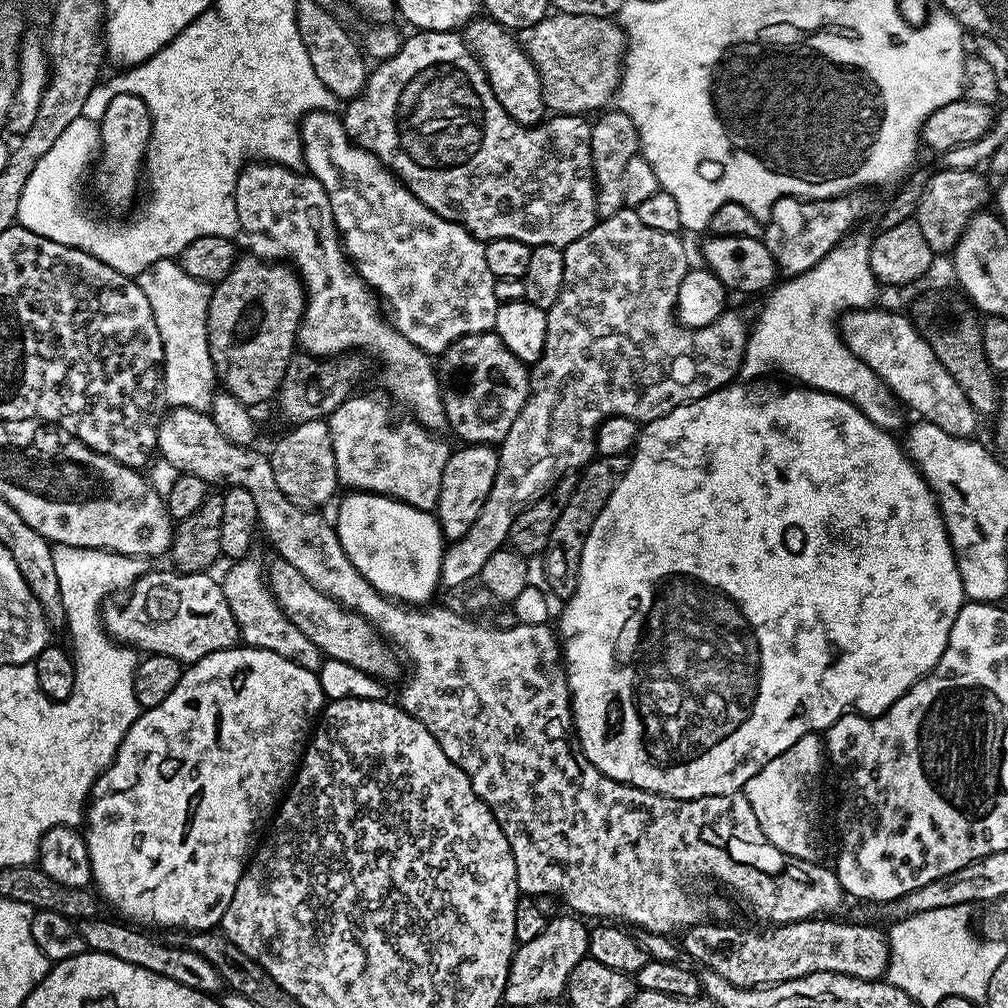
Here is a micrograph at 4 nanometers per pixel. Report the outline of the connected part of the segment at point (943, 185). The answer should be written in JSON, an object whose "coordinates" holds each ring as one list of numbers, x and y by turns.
{"coordinates":[[944,168,940,172,933,171,929,178,929,184,917,204,914,215,917,226,922,230,926,242,930,242,933,253,951,253,960,240,968,219,978,211,981,211,984,199,988,196,988,184,976,170,954,170]]}

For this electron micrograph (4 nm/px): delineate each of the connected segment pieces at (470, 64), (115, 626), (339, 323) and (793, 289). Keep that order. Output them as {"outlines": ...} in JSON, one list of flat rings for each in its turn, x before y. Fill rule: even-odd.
{"outlines":[[[419,30,411,33,409,40,401,43,398,51,388,60,379,61,367,73,367,80,364,88,352,99,349,99,343,106,342,119,344,130,352,139,353,144,365,148,367,152,380,159,380,163,389,169,393,176,408,187,434,214,438,214,447,220,453,220,455,224,461,224,470,235,475,236,481,242,497,240,498,238,514,238,518,242,526,242,529,246,554,246,555,248,567,248,570,242,582,238,590,229,598,223,596,215,596,190,590,186,590,176,587,171,572,172,568,176,568,168,564,164,528,164,528,143,532,140,533,129,531,127,514,122,506,110,494,98,490,90,490,82,486,78,484,68,479,60,473,56,467,44,464,43,463,35,459,31,454,32,421,32]],[[167,571,145,572,127,589,128,597,121,604,107,605,102,619,109,636,133,650,169,656,184,666,206,658,206,654,237,647,241,643,240,631,230,614,221,581,208,576,212,574,207,571,183,574]],[[248,162,241,168,236,183,236,205,243,239,248,239,247,251,261,260,291,262,304,284,306,299,304,317,300,319,299,347,307,355,321,358,357,350,377,356,385,390,413,412,409,413,416,423,429,432,443,433,448,428,448,419,442,406,437,369,433,361,428,361,429,353,414,346,385,317,380,317,381,301,344,254,324,187,300,170,283,168,281,164]],[[852,234,847,237,836,249,826,258,822,258,811,268,809,272,803,272,800,276,794,276,777,283,775,287,767,293,768,301,764,304,764,309,760,312,760,317,756,320,756,325,751,325,748,333,748,345,744,348,744,360,740,363,739,375,745,381,752,382,760,376,768,367,773,364,776,368,781,368,788,376,793,376,797,385,806,388,817,388,819,392,829,392,835,396,841,396,844,400,849,400,870,422,874,422,884,432,895,433,896,428,903,429,905,409,902,407,896,395,888,389,885,384,844,345,844,340,840,336,840,329,837,321,845,312,854,308,871,308,877,303,876,288,878,281,876,275,870,270,868,261,869,237,856,236]]]}

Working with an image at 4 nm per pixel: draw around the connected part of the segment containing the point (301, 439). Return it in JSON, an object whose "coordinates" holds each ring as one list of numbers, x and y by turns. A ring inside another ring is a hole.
{"coordinates":[[327,419,311,420,301,424,292,424,289,429,289,432,273,446,272,452,270,451,274,482,278,482,278,490,282,490,282,494,286,494,286,498,290,498,290,502,309,510,319,509,321,507,319,504,326,503,335,494,336,488,338,489,336,467,334,466,334,446,330,438,328,421]]}

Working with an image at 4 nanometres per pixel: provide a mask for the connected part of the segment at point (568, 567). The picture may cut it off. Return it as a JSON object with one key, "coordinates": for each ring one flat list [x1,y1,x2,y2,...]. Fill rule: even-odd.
{"coordinates":[[596,456,579,473,570,502,566,502,558,522,554,522,554,530,550,533,550,542,542,553,542,559,546,570,546,582,557,601,567,602,574,594,578,586,578,570,582,566,582,546,586,546,586,534,590,534,590,526,594,526,610,494,626,474,628,461,628,456]]}

